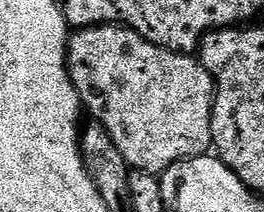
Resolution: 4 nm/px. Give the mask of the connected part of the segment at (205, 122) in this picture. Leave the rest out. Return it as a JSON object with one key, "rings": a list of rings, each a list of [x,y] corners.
{"rings":[[[98,24],[96,28],[83,28],[74,31],[69,37],[69,77],[79,94],[84,111],[89,112],[94,121],[105,128],[110,138],[114,140],[119,153],[129,164],[130,169],[139,172],[149,172],[151,175],[160,177],[162,172],[166,172],[172,164],[178,164],[181,160],[191,160],[194,156],[206,155],[213,148],[213,131],[211,122],[213,121],[213,93],[215,85],[213,76],[201,65],[200,59],[194,58],[189,54],[172,52],[166,48],[155,46],[147,42],[137,32],[132,32],[130,28],[119,24]]]}

